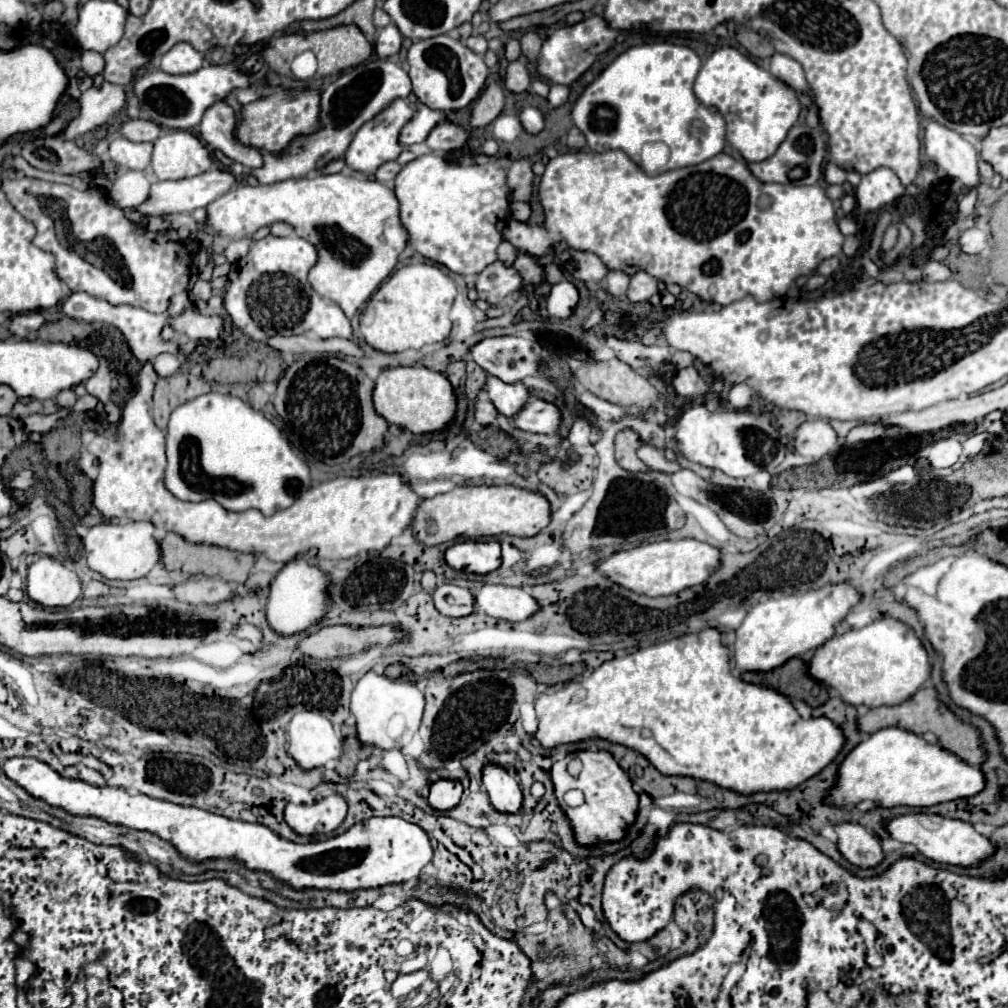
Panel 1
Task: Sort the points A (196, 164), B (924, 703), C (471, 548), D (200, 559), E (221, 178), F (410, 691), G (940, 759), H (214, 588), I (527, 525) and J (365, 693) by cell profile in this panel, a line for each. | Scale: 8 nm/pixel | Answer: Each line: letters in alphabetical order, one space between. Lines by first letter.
A
B
C
D
E
F J
G
H
I

